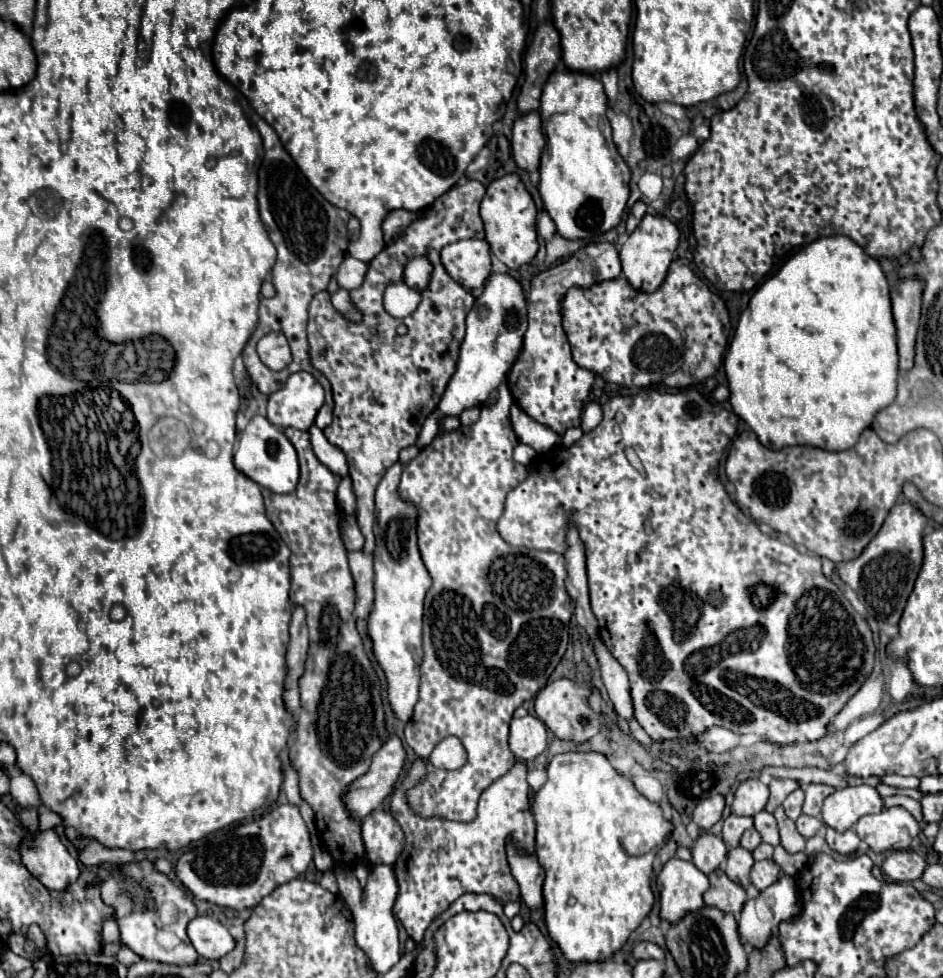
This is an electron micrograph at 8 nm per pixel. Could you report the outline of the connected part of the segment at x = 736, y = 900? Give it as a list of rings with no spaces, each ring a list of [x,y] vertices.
[[[716,869],[708,875],[710,889],[704,893],[704,903],[726,913],[738,913],[746,901],[746,891],[730,881],[724,871]]]

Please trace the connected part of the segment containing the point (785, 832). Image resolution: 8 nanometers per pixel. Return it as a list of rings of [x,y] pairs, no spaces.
[[[778,807],[778,809],[774,811],[774,817],[776,817],[778,829],[780,829],[780,845],[782,845],[788,853],[792,853],[792,855],[804,851],[804,849],[806,849],[806,847],[804,847],[804,845],[806,845],[806,839],[798,833],[794,821],[786,817],[786,813],[784,813],[782,807]]]

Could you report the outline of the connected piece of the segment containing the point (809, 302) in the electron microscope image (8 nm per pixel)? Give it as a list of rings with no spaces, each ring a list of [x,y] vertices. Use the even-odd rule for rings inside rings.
[[[834,235],[822,237],[802,251],[798,251],[776,275],[766,279],[752,295],[746,311],[740,315],[738,327],[734,331],[732,343],[724,357],[724,369],[730,391],[730,405],[738,417],[742,417],[750,429],[756,433],[758,441],[768,449],[782,449],[786,445],[814,445],[828,451],[844,451],[856,445],[860,433],[870,427],[878,411],[888,407],[896,397],[896,377],[898,377],[898,353],[896,353],[896,327],[890,307],[890,291],[886,275],[876,259],[866,255],[852,239]]]

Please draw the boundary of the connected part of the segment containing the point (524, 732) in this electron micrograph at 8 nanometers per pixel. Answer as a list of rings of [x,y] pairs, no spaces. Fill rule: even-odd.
[[[526,715],[510,723],[510,751],[520,761],[534,761],[548,745],[546,727],[540,719]]]

